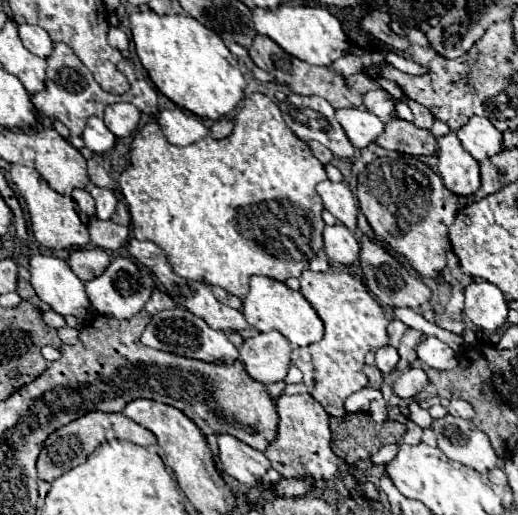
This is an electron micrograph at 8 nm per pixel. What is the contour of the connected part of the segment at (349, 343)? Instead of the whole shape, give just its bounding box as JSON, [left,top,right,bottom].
[293,270,389,420]

